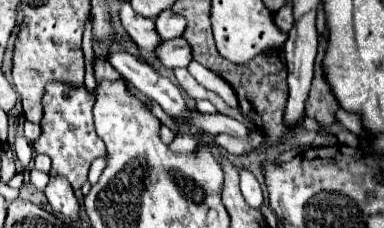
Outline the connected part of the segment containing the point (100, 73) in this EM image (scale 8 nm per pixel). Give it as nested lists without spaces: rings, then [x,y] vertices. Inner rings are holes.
[[[94,55],[94,77],[96,77],[96,83],[100,83],[102,79],[110,79],[110,81],[122,79],[122,75],[106,59],[98,59],[96,55]]]

